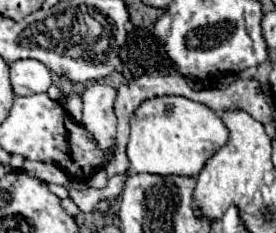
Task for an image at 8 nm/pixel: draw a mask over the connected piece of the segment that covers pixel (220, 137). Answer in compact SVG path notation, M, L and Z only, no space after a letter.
M153 97L143 101L129 119L129 173L197 177L205 161L227 141L227 127L209 107L185 97Z

